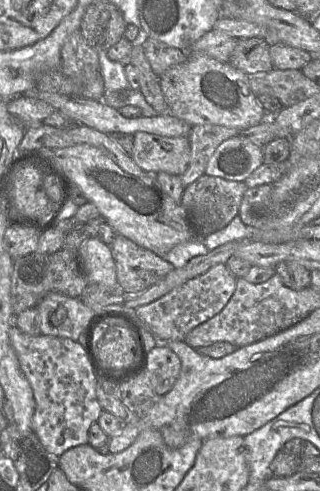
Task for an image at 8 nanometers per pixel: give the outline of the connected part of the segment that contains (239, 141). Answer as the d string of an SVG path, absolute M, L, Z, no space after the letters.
M239 134L216 148L206 165L205 174L244 182L263 162L263 146Z

